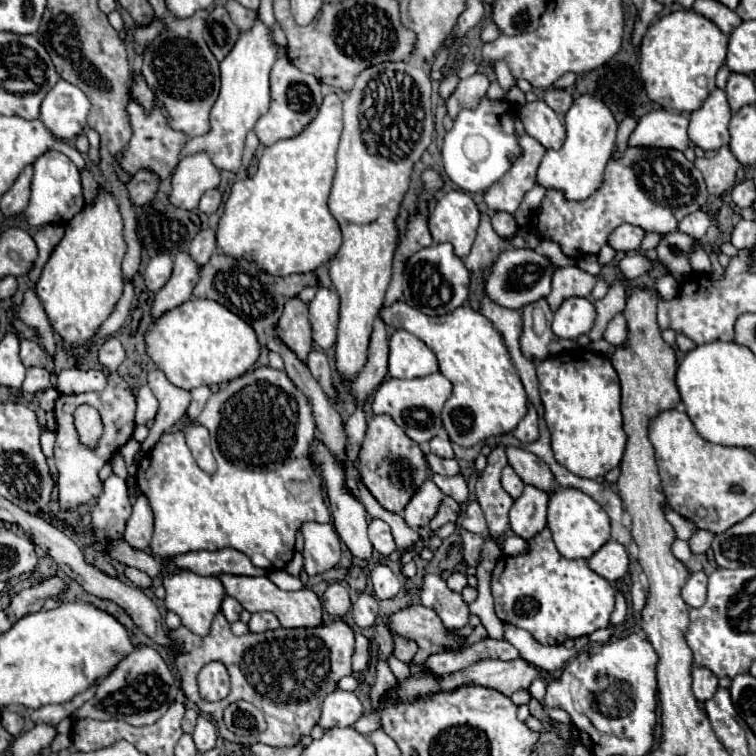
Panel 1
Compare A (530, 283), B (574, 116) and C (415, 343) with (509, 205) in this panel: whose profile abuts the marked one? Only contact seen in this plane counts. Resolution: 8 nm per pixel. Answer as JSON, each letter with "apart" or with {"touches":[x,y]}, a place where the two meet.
{"A":"apart","B":{"touches":[538,167]},"C":"apart"}

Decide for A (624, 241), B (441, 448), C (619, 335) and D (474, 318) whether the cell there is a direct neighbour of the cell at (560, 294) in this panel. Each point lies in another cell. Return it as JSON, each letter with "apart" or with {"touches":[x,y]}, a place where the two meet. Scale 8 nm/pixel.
{"A":"apart","B":"apart","C":"apart","D":"apart"}

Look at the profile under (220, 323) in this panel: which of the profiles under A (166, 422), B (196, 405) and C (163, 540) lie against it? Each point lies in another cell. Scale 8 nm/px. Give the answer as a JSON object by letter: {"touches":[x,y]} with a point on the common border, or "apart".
{"A":{"touches":[170,381]},"B":{"touches":[201,386]},"C":{"touches":[236,377]}}

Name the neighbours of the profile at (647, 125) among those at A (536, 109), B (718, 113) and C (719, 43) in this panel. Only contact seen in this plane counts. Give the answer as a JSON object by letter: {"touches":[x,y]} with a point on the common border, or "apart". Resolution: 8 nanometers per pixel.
{"A":"apart","B":{"touches":[688,127]},"C":{"touches":[674,111]}}

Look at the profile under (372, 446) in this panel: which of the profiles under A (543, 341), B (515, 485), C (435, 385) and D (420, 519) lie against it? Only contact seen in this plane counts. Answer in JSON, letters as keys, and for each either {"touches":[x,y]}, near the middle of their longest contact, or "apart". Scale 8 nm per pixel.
{"A":"apart","B":"apart","C":{"touches":[400,427]},"D":{"touches":[413,493]}}

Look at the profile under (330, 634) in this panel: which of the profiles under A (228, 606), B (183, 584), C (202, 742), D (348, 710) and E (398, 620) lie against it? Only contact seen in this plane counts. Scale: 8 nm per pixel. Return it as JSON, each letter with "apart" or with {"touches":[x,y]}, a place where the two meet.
{"A":{"touches":[225,617]},"B":{"touches":[199,634]},"C":{"touches":[211,719]},"D":{"touches":[322,703]},"E":"apart"}

